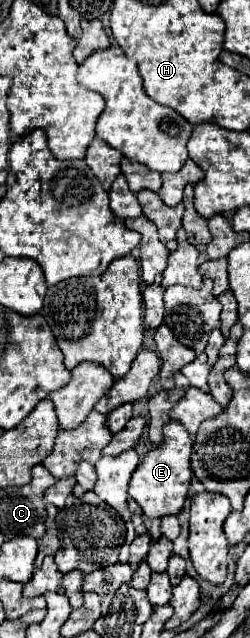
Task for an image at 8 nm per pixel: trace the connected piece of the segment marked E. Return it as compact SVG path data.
M170 420L164 426L164 440L160 446L152 448L144 460L138 464L138 468L132 474L130 480L130 496L138 502L138 506L144 510L144 516L148 518L164 518L164 516L178 516L182 512L186 492L192 480L192 468L190 468L190 454L192 454L192 438L186 432L186 428Z

